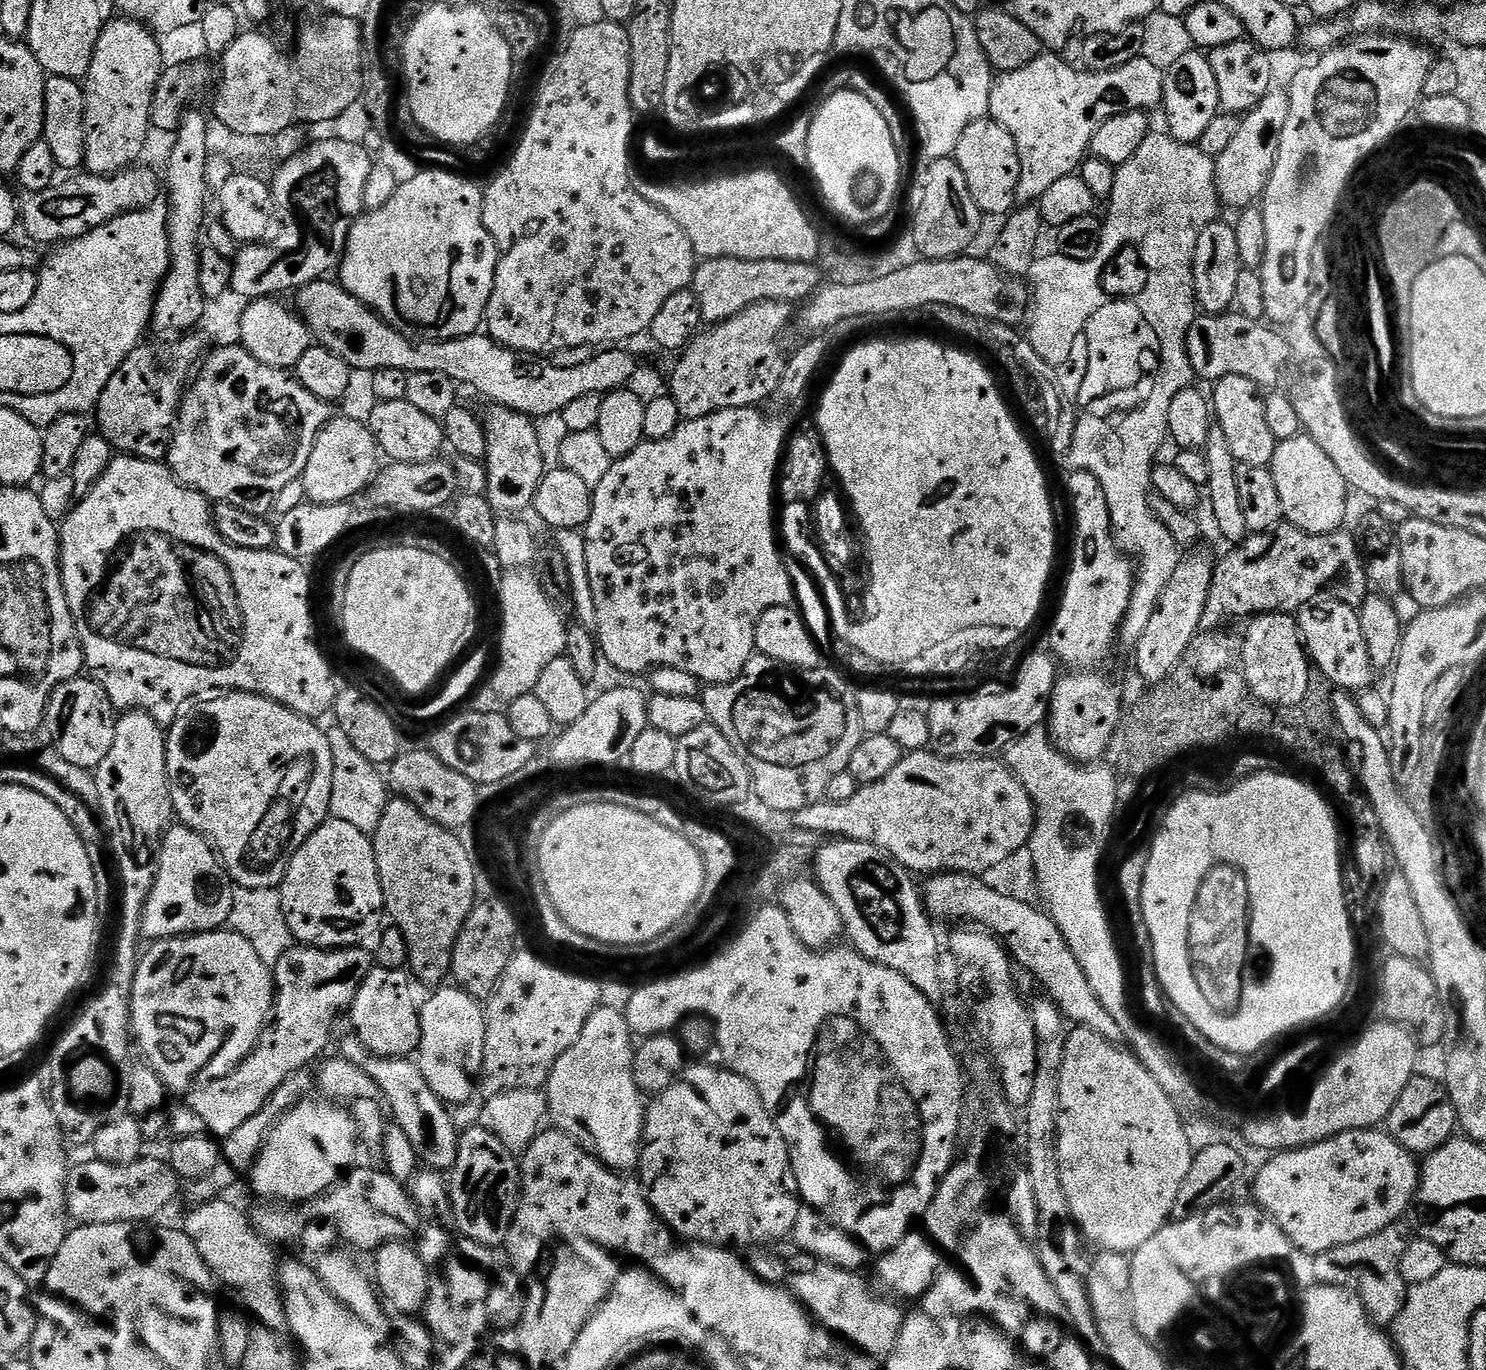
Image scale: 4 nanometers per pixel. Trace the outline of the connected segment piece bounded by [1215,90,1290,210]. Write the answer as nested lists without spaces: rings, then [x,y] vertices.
[[[1284,90],[1268,92],[1254,110],[1244,113],[1238,134],[1234,134],[1230,146],[1215,157],[1216,193],[1220,195],[1221,205],[1243,210],[1253,207],[1263,197],[1270,174],[1274,174],[1274,162],[1278,162],[1278,145],[1282,142],[1286,118],[1290,118],[1290,102]]]

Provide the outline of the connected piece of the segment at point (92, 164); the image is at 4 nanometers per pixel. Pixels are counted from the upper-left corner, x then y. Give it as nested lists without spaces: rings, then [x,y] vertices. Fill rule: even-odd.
[[[131,18],[109,19],[100,31],[100,37],[90,62],[90,70],[84,77],[84,97],[86,98],[86,158],[84,168],[94,176],[110,176],[133,167],[148,144],[148,132],[152,128],[150,106],[154,102],[154,90],[164,73],[165,65],[160,53],[157,33],[151,28]]]

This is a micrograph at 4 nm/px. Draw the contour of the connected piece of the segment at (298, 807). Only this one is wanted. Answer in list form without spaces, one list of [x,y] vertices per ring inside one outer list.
[[[224,690],[219,694],[200,695],[197,694],[192,699],[182,702],[182,706],[178,710],[178,714],[171,720],[166,728],[166,774],[168,775],[168,785],[170,786],[170,798],[172,799],[172,811],[175,819],[179,823],[186,825],[188,828],[194,829],[196,832],[201,832],[208,843],[216,849],[216,854],[220,858],[220,863],[224,865],[224,871],[228,873],[229,881],[233,885],[241,888],[273,888],[275,889],[284,880],[284,872],[288,868],[289,859],[293,851],[303,844],[304,839],[308,837],[318,827],[323,824],[325,820],[329,819],[330,813],[328,807],[330,806],[330,790],[332,789],[332,779],[334,778],[334,758],[330,750],[330,742],[328,741],[327,731],[322,727],[319,728],[319,723],[313,722],[307,716],[300,716],[294,710],[290,710],[286,706],[282,706],[278,702],[274,702],[270,698],[261,696],[258,692],[242,692],[239,690]]]

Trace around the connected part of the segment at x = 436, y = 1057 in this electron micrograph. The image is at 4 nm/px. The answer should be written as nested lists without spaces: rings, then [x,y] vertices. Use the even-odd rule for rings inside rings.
[[[440,986],[428,1001],[423,1001],[420,1010],[420,1047],[418,1063],[430,1090],[449,1106],[465,1104],[472,1099],[478,1088],[478,1077],[484,1043],[486,1042],[486,1012],[481,1001],[455,986]]]

